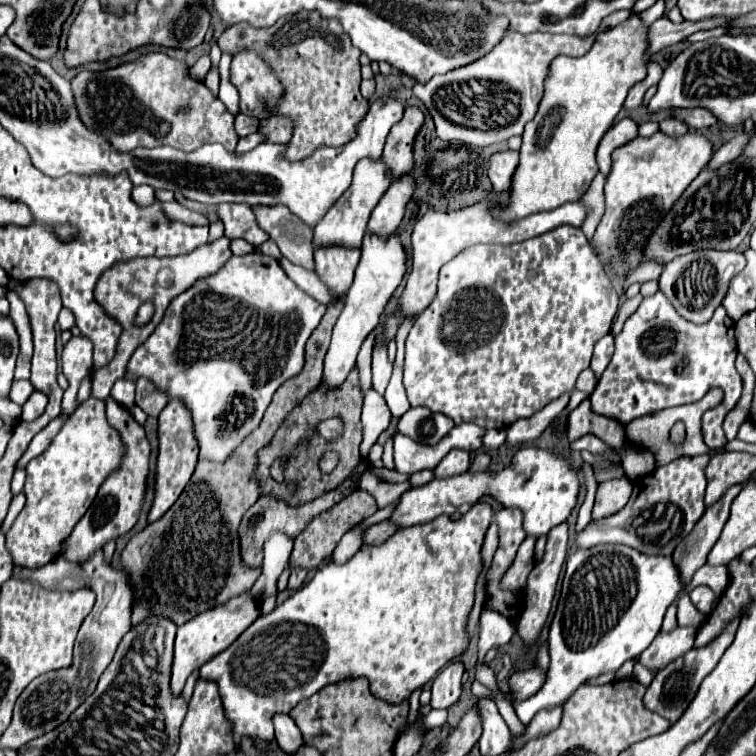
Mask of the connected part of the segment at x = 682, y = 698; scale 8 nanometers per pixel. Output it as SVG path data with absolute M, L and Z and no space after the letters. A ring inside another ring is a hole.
M735 617L731 621L731 625L727 625L727 629L721 633L721 637L717 637L713 641L713 645L707 645L703 649L693 649L691 655L685 655L685 657L679 657L673 665L667 665L665 669L661 669L655 679L651 681L645 697L643 697L643 705L649 709L649 711L655 711L659 713L661 717L665 717L669 723L675 723L683 711L689 707L689 703L693 701L701 681L715 669L715 665L719 663L719 659L723 657L725 649L733 643L733 637L735 637L735 631L737 631L737 625L739 625L739 617Z

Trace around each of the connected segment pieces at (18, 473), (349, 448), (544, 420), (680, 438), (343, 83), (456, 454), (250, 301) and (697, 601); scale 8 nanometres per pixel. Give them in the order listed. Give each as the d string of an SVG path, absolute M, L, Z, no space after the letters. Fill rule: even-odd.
M17 468L13 474L11 481L11 492L13 495L17 495L22 492L24 484L26 481L26 471L25 468Z
M357 369L351 371L351 375L347 377L347 381L333 391L325 391L323 387L317 387L315 391L311 391L293 411L291 415L285 419L285 423L277 429L275 437L271 439L269 445L265 445L259 453L257 453L257 467L255 467L255 477L259 481L259 491L261 495L273 495L293 507L305 505L317 497L321 497L323 493L339 487L343 481L347 481L347 477L351 477L361 461L361 453L359 453L359 445L361 445L361 405L363 405L363 395L361 395L361 387L359 387L359 375ZM329 417L341 417L345 421L345 433L341 435L341 439L335 441L325 441L323 437L317 437L315 427ZM327 451L337 451L339 453L339 463L331 473L323 473L319 469L319 461L323 457L323 453ZM275 459L283 461L283 475L287 481L297 481L297 491L293 493L291 499L291 491L287 491L285 483L277 483L271 473L269 467L273 465Z
M565 393L563 397L551 401L551 405L545 405L533 417L519 419L519 421L511 423L511 427L507 427L507 445L519 445L519 443L535 441L547 429L547 425L567 407L567 403L569 403L569 395Z
M677 421L677 423L673 425L673 429L671 429L671 433L669 433L669 441L671 441L673 445L681 445L681 443L685 441L685 425L683 425L683 421Z
M299 11L279 19L267 29L255 29L247 23L233 25L223 31L217 45L231 57L245 49L257 51L281 81L283 95L277 99L271 115L289 117L293 121L293 135L283 151L287 161L303 161L319 147L337 147L355 137L355 125L369 111L369 101L363 99L359 91L361 53L343 33L339 21L325 21L319 13Z
M451 449L447 453L447 457L443 457L443 461L433 469L437 479L447 479L447 477L455 477L461 475L469 469L471 465L471 457L467 451L463 449Z
M249 253L249 255L233 255L225 265L223 269L219 269L219 273L211 275L211 277L205 277L205 279L199 279L189 291L181 293L175 301L171 301L169 305L169 313L165 313L163 321L157 325L157 329L151 333L151 337L139 345L135 349L135 353L131 355L129 363L127 363L127 373L135 375L135 377L145 377L147 381L151 381L159 391L165 391L169 395L169 399L179 399L183 401L189 411L191 411L191 419L193 419L193 429L195 429L195 439L199 443L199 455L201 459L207 459L207 461L215 461L215 463L223 463L227 461L227 457L239 447L239 443L243 443L243 439L253 433L253 429L259 427L261 419L263 419L263 413L265 409L269 407L275 391L291 377L299 375L303 365L305 365L305 343L309 339L309 335L313 333L313 329L319 325L323 313L325 313L325 305L315 301L313 297L309 297L305 291L301 291L287 275L285 271L281 269L281 265L277 263L277 259L273 257L267 257L263 253ZM197 319L225 319L223 321L223 329L219 329L219 321L217 323L209 323L209 321L197 321Z
M707 585L695 587L695 589L689 593L689 597L691 597L693 605L695 605L701 613L705 613L705 615L709 615L711 609L715 607L715 603L717 603L717 595L715 595Z

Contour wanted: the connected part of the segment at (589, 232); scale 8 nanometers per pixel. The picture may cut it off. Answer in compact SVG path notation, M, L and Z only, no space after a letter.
M597 173L595 179L593 179L593 183L589 185L587 193L581 197L581 203L587 209L587 217L585 217L583 225L581 225L581 229L583 229L583 233L585 233L587 239L593 237L593 231L595 231L595 227L597 227L601 215L603 215L603 207L605 207L603 187L605 187L605 175Z

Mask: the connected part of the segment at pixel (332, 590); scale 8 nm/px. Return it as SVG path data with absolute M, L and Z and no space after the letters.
M477 501L457 521L441 515L423 525L397 529L383 545L363 545L341 567L323 565L307 585L269 615L253 621L231 647L207 661L201 667L201 675L219 683L225 713L233 723L235 743L239 745L243 735L271 741L273 713L289 713L301 699L349 675L365 675L375 697L399 703L417 687L423 687L449 659L459 657L469 643L465 623L475 599L475 581L483 567L479 551L491 517L491 505Z

